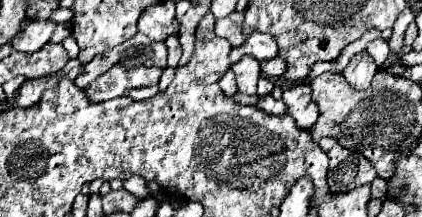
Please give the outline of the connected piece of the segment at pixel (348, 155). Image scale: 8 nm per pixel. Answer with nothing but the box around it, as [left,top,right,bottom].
[318,137,378,193]

